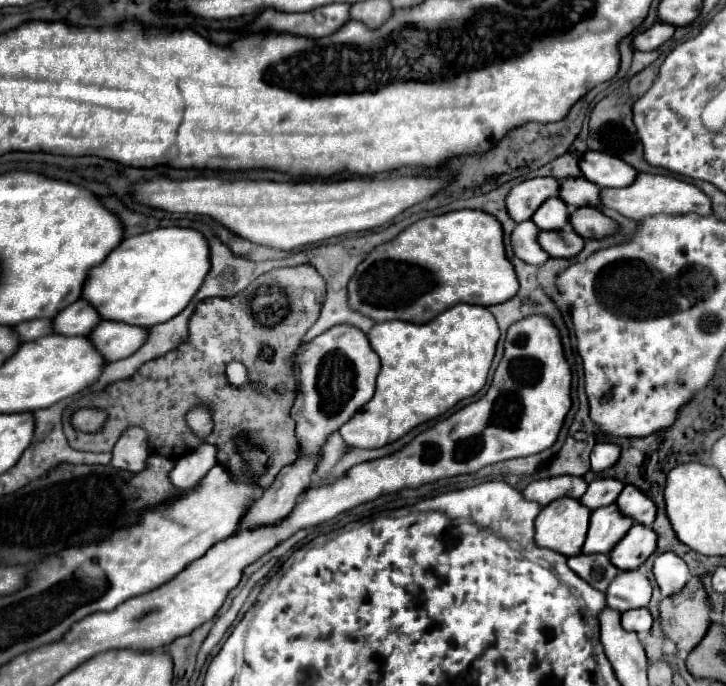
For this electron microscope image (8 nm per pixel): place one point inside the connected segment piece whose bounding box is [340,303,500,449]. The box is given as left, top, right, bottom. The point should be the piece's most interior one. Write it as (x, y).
(426, 369)

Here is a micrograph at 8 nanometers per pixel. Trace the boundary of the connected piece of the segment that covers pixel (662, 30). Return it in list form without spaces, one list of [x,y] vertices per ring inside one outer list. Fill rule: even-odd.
[[[656,23],[652,25],[648,31],[644,33],[638,33],[634,39],[632,39],[632,47],[634,51],[654,51],[658,49],[664,41],[668,41],[674,33],[674,27],[672,25],[666,25],[666,23]]]

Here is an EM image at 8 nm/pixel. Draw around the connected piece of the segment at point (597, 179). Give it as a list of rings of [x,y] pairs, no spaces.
[[[586,151],[584,159],[580,159],[580,169],[582,175],[598,187],[628,187],[638,173],[622,159],[616,159],[616,155],[598,151]]]

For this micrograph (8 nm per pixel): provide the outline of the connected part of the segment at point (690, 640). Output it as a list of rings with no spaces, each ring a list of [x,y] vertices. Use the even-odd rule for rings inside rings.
[[[692,577],[682,591],[678,591],[676,595],[670,595],[666,597],[662,603],[660,603],[660,621],[662,621],[662,629],[664,629],[664,635],[668,639],[672,639],[676,643],[678,649],[684,649],[684,651],[692,651],[700,639],[706,635],[708,631],[708,623],[710,623],[710,607],[708,607],[708,597],[706,597],[706,591],[700,583],[698,577]]]

